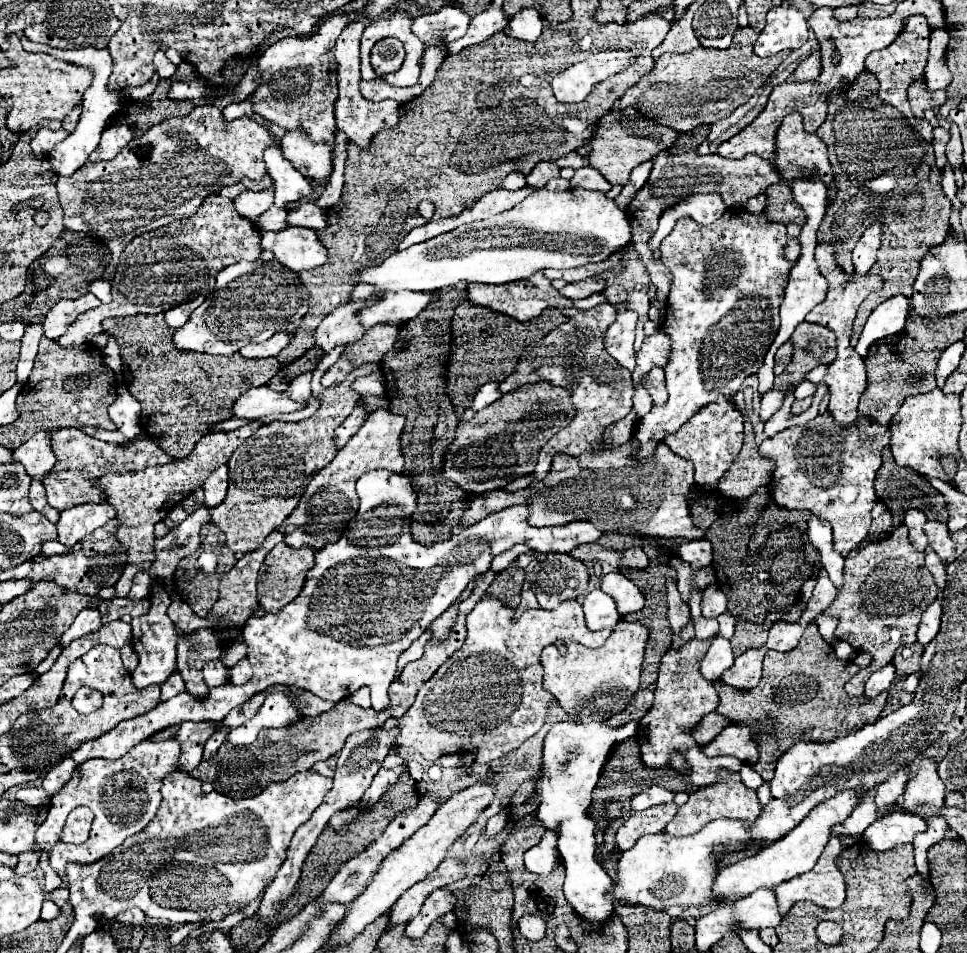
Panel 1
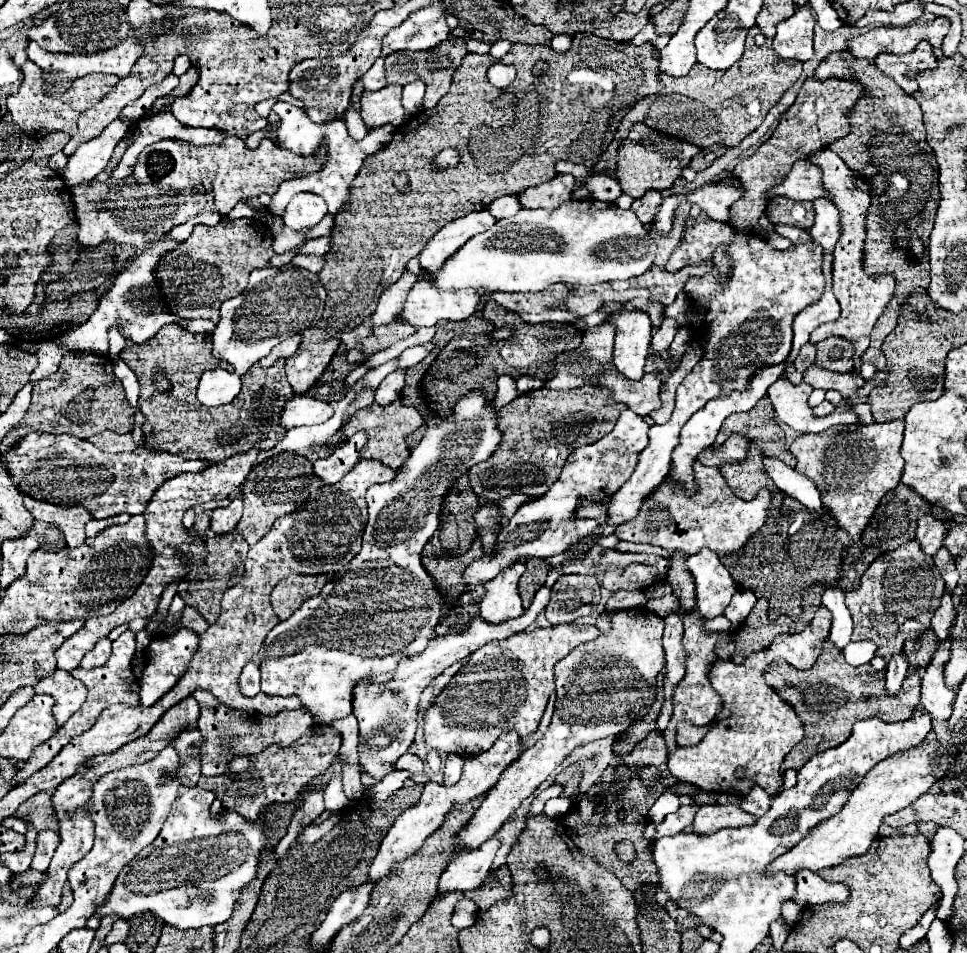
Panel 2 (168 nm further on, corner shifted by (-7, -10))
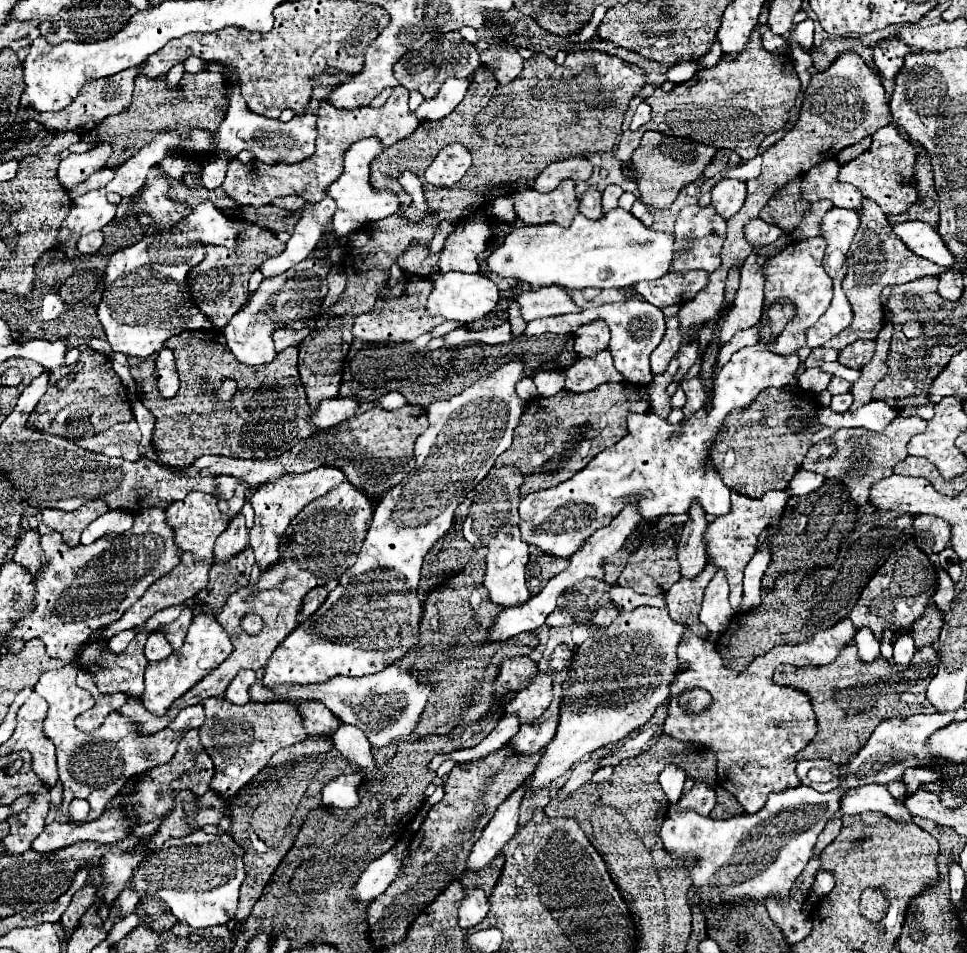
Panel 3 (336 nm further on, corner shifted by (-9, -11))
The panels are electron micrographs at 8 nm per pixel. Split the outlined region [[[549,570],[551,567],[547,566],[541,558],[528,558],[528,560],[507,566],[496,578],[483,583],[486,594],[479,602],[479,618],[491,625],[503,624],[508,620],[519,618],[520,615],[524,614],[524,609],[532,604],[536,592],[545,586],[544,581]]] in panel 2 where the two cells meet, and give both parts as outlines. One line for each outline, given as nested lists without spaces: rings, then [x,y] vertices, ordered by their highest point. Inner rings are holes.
[[[528,558],[524,561],[525,571],[518,581],[518,591],[522,606],[528,608],[538,590],[545,586],[547,573],[551,567],[543,562],[541,558]]]
[[[524,561],[512,563],[500,574],[483,583],[486,594],[480,600],[479,618],[491,625],[503,624],[524,614],[518,581],[524,574]]]

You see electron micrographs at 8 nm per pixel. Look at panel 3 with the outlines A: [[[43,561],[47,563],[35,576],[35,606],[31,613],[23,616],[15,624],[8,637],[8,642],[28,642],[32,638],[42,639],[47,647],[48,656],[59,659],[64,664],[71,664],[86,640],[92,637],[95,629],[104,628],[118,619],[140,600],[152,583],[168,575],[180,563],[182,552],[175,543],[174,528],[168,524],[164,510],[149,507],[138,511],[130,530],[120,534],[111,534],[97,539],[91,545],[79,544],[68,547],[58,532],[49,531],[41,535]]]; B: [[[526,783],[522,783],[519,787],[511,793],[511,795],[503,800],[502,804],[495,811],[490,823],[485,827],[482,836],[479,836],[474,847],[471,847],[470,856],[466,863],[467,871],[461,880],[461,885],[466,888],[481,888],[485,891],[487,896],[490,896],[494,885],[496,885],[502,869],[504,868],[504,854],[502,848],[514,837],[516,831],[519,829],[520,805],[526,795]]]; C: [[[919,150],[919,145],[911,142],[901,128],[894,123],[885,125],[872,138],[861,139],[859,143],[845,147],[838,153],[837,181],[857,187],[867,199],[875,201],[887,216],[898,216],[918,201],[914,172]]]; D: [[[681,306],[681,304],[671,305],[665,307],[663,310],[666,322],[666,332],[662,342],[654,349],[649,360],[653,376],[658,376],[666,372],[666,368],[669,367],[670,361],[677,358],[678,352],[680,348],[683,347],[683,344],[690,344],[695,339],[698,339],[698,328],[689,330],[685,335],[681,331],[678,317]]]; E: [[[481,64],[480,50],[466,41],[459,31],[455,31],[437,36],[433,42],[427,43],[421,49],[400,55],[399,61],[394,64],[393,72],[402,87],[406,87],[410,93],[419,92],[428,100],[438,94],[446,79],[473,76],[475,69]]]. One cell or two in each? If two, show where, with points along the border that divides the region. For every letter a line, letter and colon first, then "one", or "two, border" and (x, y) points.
A: one
B: two, border (500, 851), (487, 866), (479, 870), (467, 871)
C: two, border (872, 138), (866, 150), (848, 162), (839, 164)
D: one
E: one

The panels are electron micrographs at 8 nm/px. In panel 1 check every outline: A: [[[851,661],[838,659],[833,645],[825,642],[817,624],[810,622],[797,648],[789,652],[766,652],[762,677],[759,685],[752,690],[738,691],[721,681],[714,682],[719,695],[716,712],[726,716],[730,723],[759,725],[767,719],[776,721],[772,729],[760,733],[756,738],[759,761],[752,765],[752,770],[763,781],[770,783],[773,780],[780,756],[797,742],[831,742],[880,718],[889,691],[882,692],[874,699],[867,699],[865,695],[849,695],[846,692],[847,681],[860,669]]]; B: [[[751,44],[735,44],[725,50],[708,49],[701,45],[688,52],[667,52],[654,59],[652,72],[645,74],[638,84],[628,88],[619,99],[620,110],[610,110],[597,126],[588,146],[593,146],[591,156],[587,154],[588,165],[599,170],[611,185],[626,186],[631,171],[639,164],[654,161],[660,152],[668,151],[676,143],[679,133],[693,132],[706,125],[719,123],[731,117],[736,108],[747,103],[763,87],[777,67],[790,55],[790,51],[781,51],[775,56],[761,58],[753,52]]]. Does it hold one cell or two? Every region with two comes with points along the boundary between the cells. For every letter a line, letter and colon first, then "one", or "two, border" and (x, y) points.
A: one
B: two, border (620, 109), (628, 106), (634, 107), (642, 115), (671, 127), (678, 133)

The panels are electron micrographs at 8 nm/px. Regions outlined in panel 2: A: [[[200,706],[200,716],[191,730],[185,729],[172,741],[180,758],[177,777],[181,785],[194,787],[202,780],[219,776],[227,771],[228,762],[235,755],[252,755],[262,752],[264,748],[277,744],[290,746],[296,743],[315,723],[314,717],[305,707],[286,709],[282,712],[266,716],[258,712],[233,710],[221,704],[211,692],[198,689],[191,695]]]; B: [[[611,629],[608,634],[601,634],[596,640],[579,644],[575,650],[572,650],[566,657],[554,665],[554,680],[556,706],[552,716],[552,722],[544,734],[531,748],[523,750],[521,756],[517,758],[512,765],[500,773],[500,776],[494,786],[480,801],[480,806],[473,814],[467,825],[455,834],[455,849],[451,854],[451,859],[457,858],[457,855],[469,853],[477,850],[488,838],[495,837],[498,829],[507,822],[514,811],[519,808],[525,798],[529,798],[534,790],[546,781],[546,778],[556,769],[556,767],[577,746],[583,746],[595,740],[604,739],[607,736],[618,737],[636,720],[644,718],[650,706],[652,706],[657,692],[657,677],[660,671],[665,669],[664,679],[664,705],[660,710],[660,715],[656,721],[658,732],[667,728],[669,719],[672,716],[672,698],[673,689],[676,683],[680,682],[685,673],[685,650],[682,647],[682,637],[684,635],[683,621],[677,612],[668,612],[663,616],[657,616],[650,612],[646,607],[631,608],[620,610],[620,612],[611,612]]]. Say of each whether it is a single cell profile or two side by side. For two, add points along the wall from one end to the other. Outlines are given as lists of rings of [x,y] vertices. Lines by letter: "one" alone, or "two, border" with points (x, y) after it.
A: two, border (194, 728), (199, 731), (203, 740), (200, 746), (200, 774), (202, 777)
B: two, border (661, 616), (663, 622), (662, 646), (664, 651), (664, 668)

